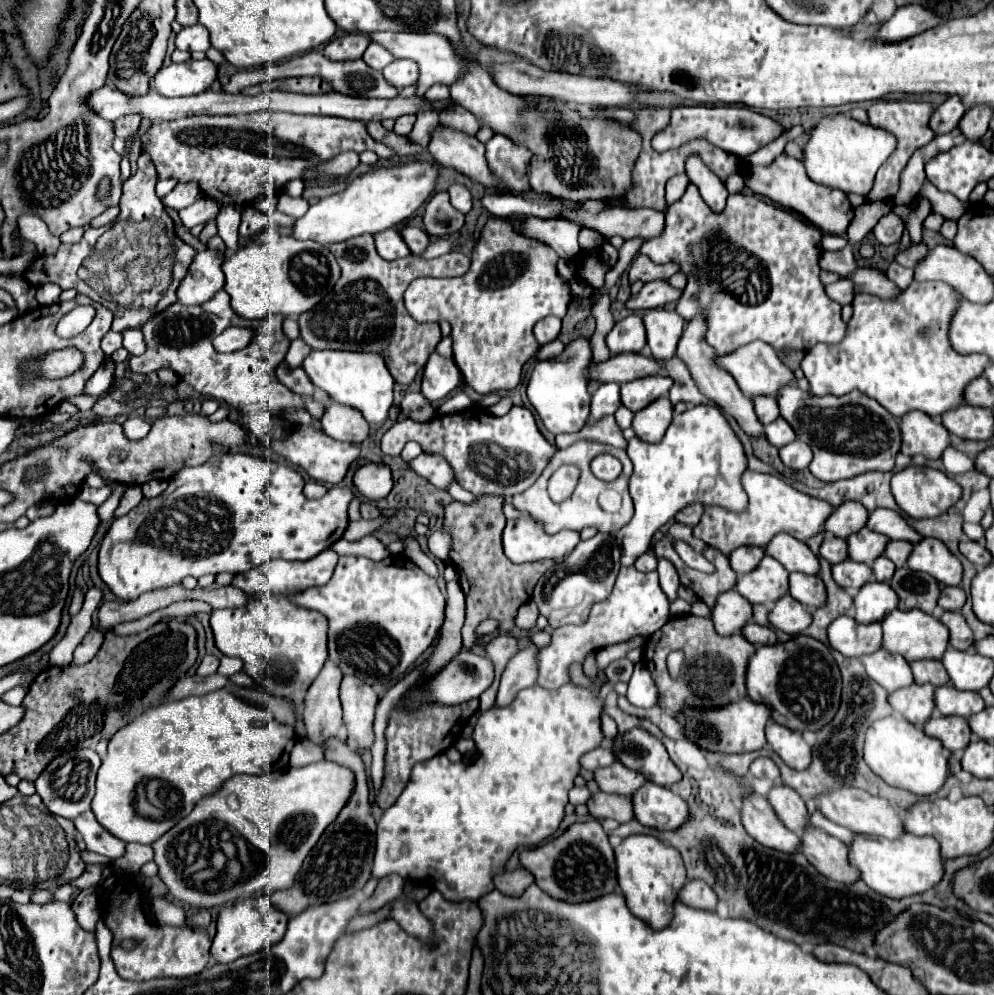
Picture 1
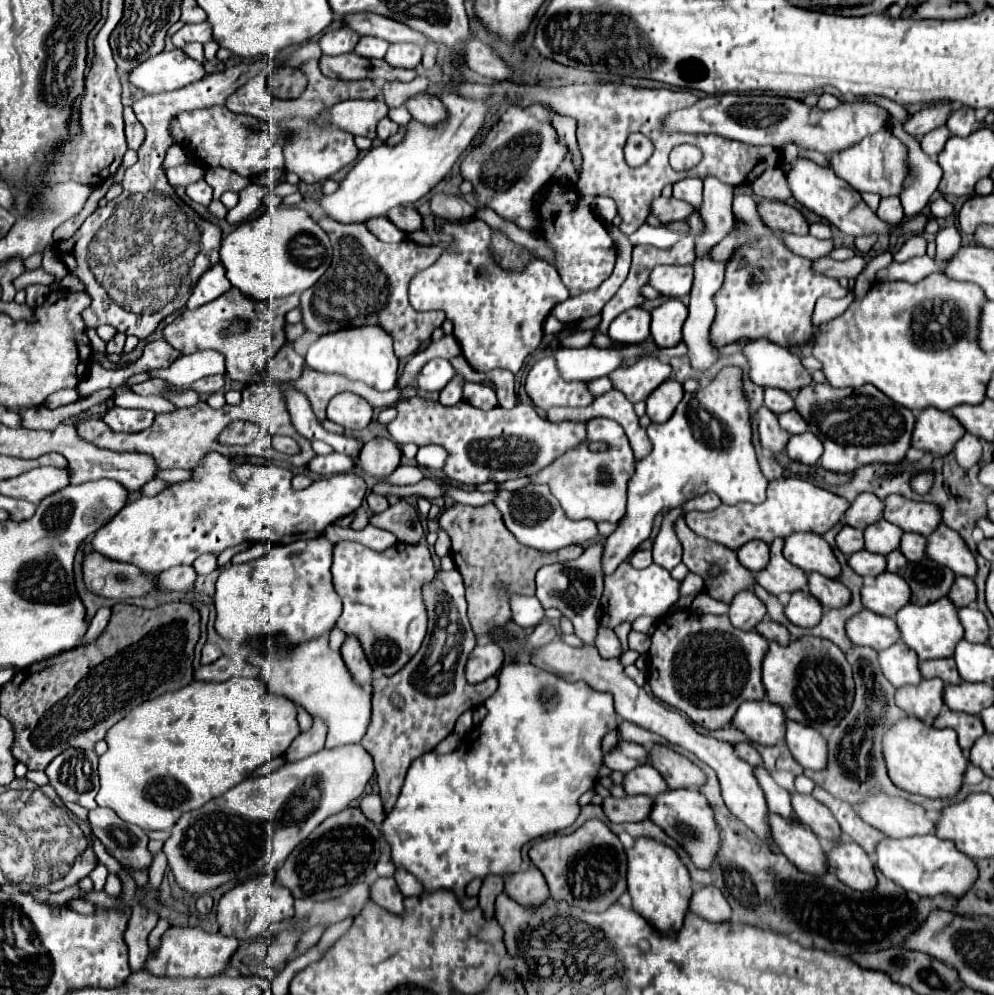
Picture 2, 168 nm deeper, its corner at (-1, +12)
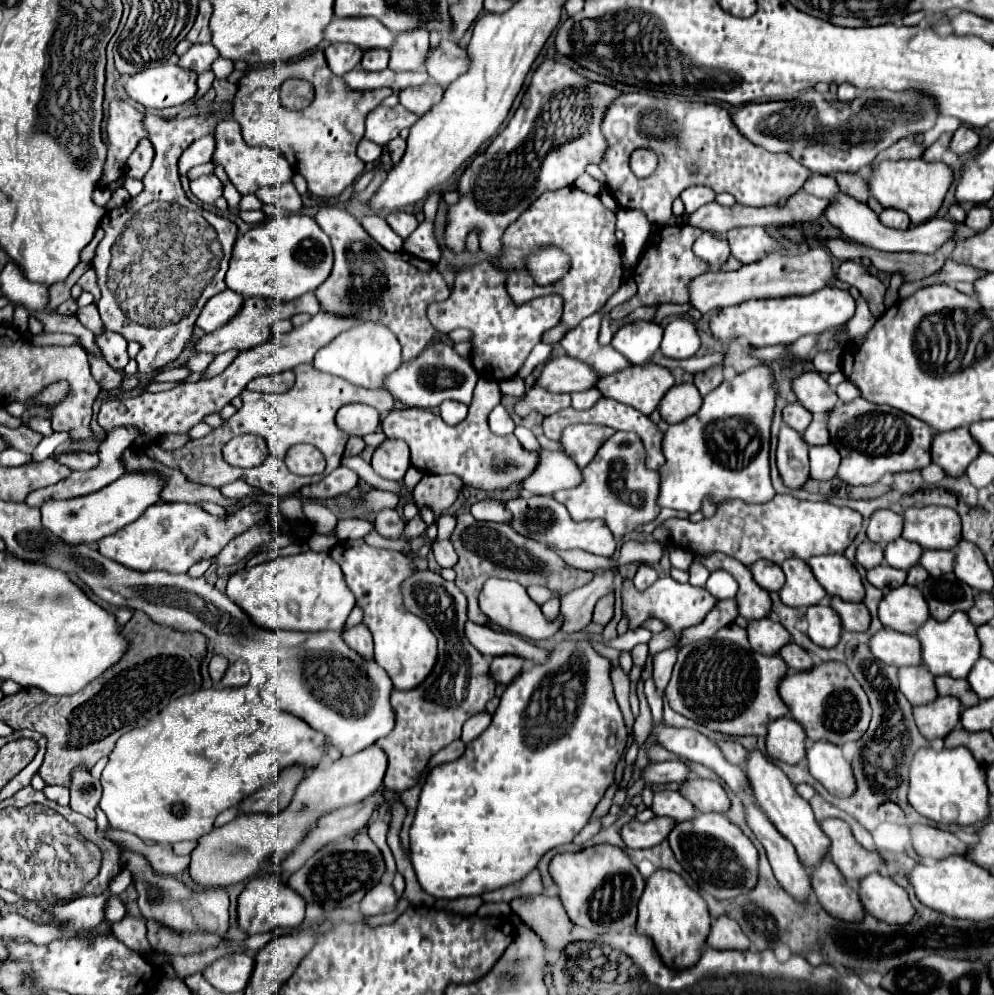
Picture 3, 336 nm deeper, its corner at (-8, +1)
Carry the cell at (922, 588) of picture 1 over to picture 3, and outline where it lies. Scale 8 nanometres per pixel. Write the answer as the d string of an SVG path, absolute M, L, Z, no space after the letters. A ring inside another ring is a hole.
M952 573L926 579L922 593L928 601L930 615L940 621L948 619L954 611L970 611L976 595L972 587L960 583Z

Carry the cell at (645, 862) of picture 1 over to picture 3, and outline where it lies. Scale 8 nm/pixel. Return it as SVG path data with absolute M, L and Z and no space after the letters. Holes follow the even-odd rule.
M656 871L648 881L646 881L646 889L644 895L638 903L638 925L636 931L642 935L648 935L654 941L654 947L660 955L660 959L664 961L666 967L672 967L676 971L682 971L684 967L692 967L698 963L700 953L704 949L704 939L708 937L708 927L710 927L710 913L706 907L706 901L686 885L686 881L672 873L672 871Z

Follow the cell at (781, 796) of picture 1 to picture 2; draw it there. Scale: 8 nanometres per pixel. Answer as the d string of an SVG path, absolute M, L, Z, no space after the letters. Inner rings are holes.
M791 792L791 806L795 818L807 824L817 834L817 838L821 838L821 842L829 844L831 840L837 840L841 836L839 824L833 818L833 814L813 796Z

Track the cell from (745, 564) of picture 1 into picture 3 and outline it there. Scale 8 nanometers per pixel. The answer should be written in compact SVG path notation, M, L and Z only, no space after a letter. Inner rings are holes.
M756 561L750 567L750 571L752 571L754 581L766 591L780 591L780 587L784 585L784 573L780 565L774 565L768 561Z

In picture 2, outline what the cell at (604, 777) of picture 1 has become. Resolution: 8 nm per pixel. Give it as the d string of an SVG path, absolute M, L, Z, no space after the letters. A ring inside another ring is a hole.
M641 764L641 768L623 774L623 788L627 794L657 796L659 792L667 790L667 784L655 768L651 768L649 764Z

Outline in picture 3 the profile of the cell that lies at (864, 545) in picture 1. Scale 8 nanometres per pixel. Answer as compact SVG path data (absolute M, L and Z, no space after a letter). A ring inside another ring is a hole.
M900 537L884 547L884 561L896 569L908 571L908 567L914 567L920 561L922 553L924 549L920 545Z

